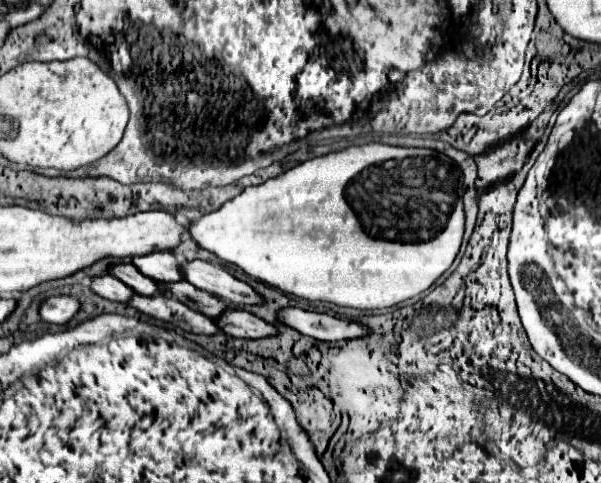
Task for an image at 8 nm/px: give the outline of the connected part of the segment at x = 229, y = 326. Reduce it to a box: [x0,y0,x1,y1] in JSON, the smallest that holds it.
[216,310,278,338]

